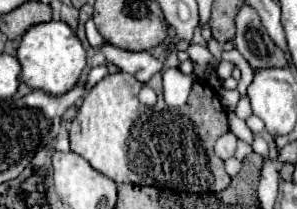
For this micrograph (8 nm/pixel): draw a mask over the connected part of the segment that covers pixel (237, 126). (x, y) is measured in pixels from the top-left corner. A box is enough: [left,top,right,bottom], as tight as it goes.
[229,113,249,139]

